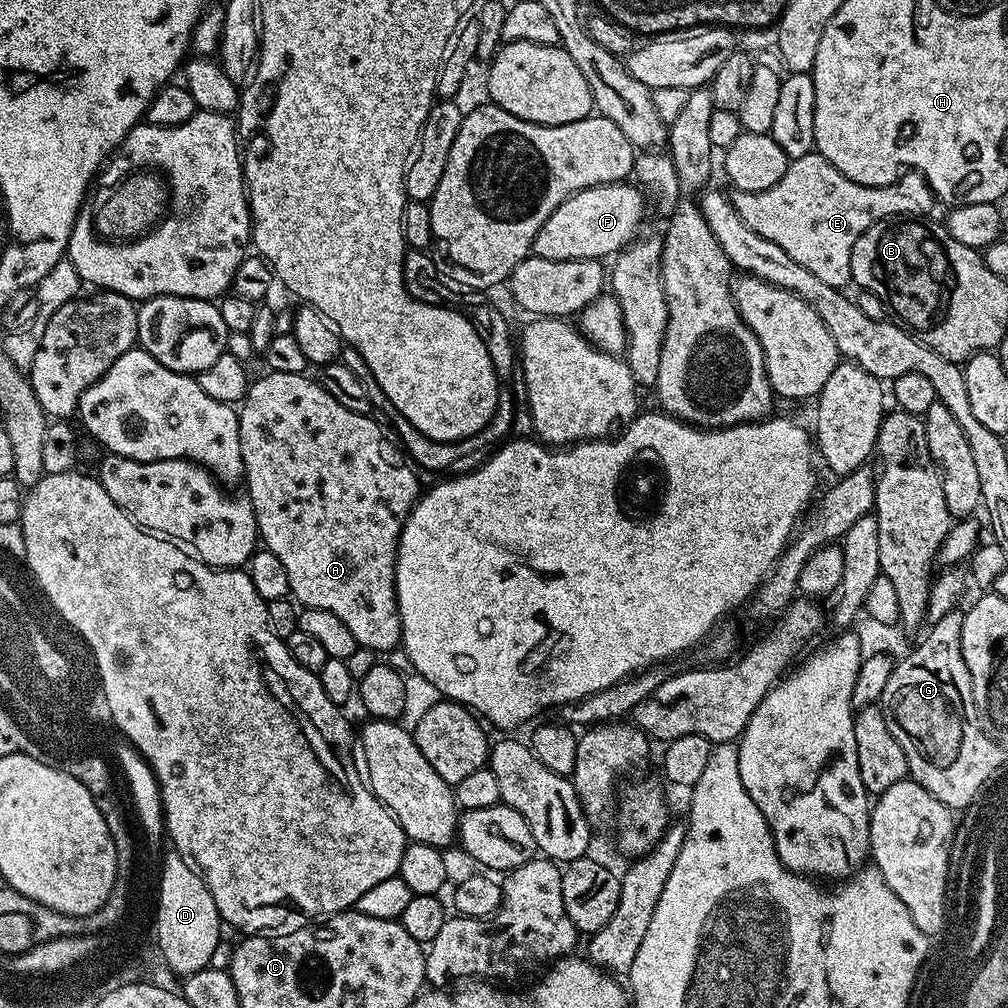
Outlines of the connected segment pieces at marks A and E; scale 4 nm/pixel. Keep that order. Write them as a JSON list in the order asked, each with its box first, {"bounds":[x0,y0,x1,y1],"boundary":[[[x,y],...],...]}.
[{"bounds":[238,370,422,654],"boundary":[[[268,370],[265,373],[265,376],[260,376],[257,380],[255,377],[249,383],[248,393],[244,395],[238,408],[242,462],[244,463],[243,483],[248,484],[246,495],[256,515],[256,531],[259,539],[263,547],[271,551],[286,568],[289,593],[294,597],[297,605],[304,608],[330,610],[330,614],[335,614],[338,618],[342,618],[342,622],[346,622],[350,634],[354,634],[359,647],[371,648],[377,654],[387,654],[401,643],[400,611],[396,601],[396,551],[400,545],[400,532],[404,529],[408,515],[411,514],[412,507],[415,506],[422,492],[422,487],[420,488],[419,482],[416,481],[417,469],[409,463],[405,453],[396,444],[394,446],[388,441],[387,434],[371,420],[371,415],[346,409],[323,388],[319,379],[312,377],[311,380],[311,375],[303,372],[282,374]]]},{"bounds":[730,150,938,290],"boundary":[[[813,150],[802,158],[789,163],[786,174],[774,186],[761,192],[737,192],[730,196],[732,205],[738,210],[742,222],[754,230],[754,234],[762,234],[762,238],[770,238],[777,246],[782,246],[798,266],[806,266],[810,274],[818,274],[826,286],[834,286],[844,290],[852,284],[850,270],[850,254],[854,254],[854,242],[862,238],[870,226],[880,220],[891,220],[893,216],[907,216],[912,218],[928,218],[938,205],[938,197],[925,176],[911,170],[905,171],[892,184],[886,186],[862,186],[858,182],[848,180],[831,164],[825,156]]]}]

